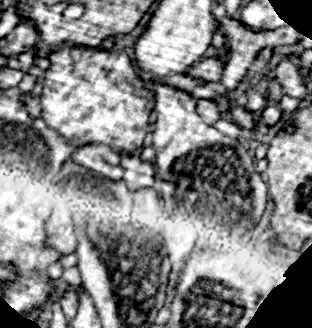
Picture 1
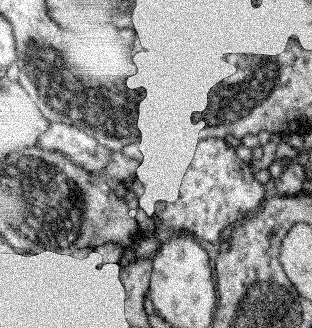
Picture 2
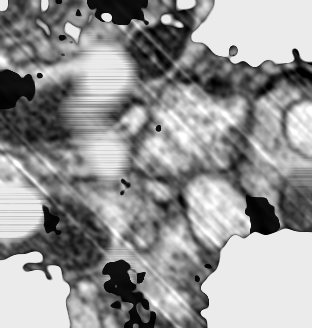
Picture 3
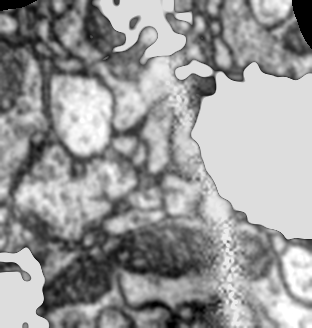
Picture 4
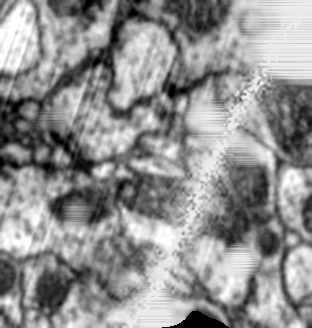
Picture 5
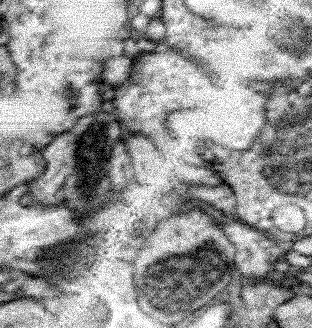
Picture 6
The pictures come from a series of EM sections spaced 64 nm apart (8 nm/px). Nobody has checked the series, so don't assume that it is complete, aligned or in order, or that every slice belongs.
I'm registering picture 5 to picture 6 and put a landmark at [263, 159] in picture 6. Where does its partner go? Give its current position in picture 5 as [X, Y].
[189, 37]

